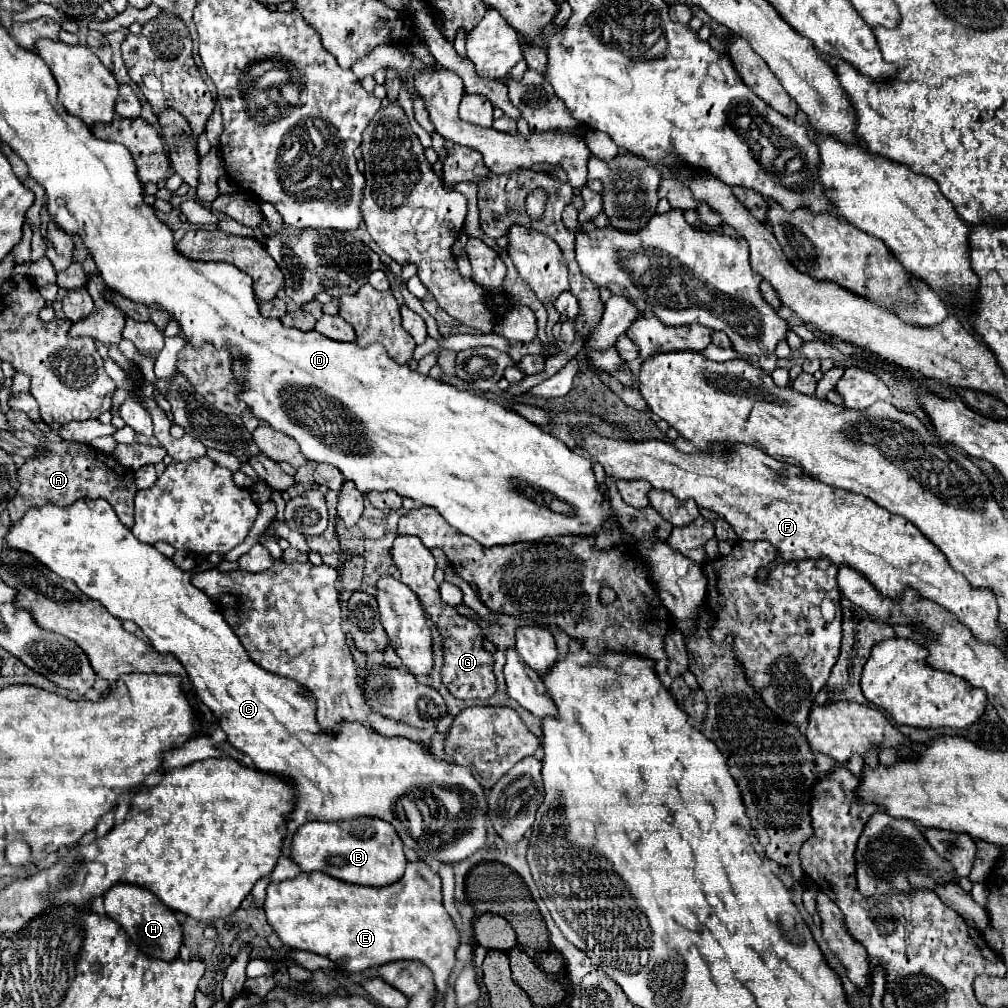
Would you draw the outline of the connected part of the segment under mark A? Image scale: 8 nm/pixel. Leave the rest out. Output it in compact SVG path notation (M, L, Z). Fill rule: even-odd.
M67 440L43 442L37 454L25 460L25 464L19 468L19 482L21 486L7 506L11 524L17 524L29 508L47 504L57 504L63 508L71 506L79 498L103 498L113 506L113 510L125 526L133 526L133 498L137 494L133 470L123 468L109 454L103 454L89 444Z

